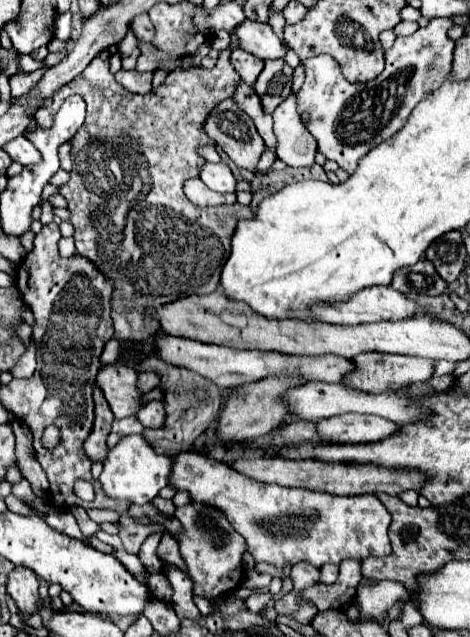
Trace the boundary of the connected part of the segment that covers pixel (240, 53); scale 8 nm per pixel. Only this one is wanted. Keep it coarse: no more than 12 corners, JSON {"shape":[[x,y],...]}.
{"shape":[[231,48],[231,62],[241,80],[253,86],[263,60]]}

